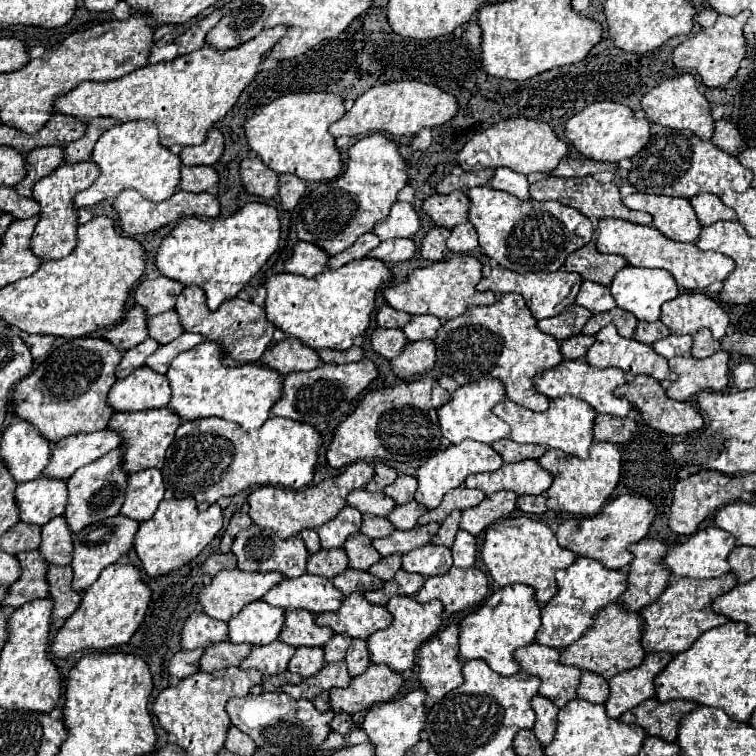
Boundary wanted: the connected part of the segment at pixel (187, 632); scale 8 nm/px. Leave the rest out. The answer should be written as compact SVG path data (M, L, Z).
M193 613L183 627L181 633L181 645L185 649L207 649L209 645L215 645L219 641L229 639L229 625L225 621L211 619L207 615Z

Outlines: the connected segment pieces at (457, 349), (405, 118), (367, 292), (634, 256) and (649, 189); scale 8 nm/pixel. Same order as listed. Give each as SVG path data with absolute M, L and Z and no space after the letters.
M507 293L499 297L497 305L475 307L463 313L463 317L443 323L443 329L435 337L435 345L439 349L439 363L435 367L443 375L453 377L459 385L497 377L505 383L511 401L531 411L545 411L549 407L551 399L535 391L533 377L563 361L561 345L555 337L537 327L537 319L519 293Z
M391 81L363 93L355 101L353 109L349 109L343 119L331 125L331 133L335 137L341 137L341 135L359 137L359 135L383 131L389 135L411 137L423 127L435 127L435 125L447 123L449 119L453 119L457 109L459 109L457 99L451 93L439 91L439 87L435 85L419 83L419 81Z
M373 257L351 261L341 269L329 269L311 279L293 273L279 273L265 283L265 313L267 319L271 319L279 329L301 339L313 349L349 349L353 345L353 339L363 335L371 323L371 313L375 309L375 291L391 279L391 269Z
M601 219L599 235L595 241L597 249L601 249L603 253L623 255L629 265L667 269L677 279L677 285L689 291L705 289L715 281L723 281L735 269L735 261L723 253L701 251L695 243L679 243L665 237L663 233L653 229L653 225L637 225L625 219Z
M653 125L651 141L633 157L633 167L629 171L629 183L635 185L639 193L679 195L687 199L701 191L715 195L723 195L727 189L745 191L751 187L751 179L751 169L745 169L737 157L721 151L711 141L701 141L691 131L677 131L661 125Z

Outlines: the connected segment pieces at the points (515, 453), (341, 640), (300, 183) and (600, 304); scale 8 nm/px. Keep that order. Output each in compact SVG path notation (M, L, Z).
M499 439L493 443L493 449L503 457L505 463L517 463L523 459L539 459L545 455L545 447L543 445L533 445L533 443L515 443L513 439Z
M333 635L331 641L323 647L325 649L325 661L327 663L337 663L337 661L343 661L345 655L347 655L347 649L351 647L351 637L347 635Z
M285 173L285 175L279 177L279 195L281 195L283 209L291 211L305 191L307 191L307 181L305 179L293 177L289 173Z
M585 281L581 285L581 291L577 295L577 303L581 307L587 307L593 315L617 307L617 303L615 303L609 287L603 287L603 285L591 283L591 281Z

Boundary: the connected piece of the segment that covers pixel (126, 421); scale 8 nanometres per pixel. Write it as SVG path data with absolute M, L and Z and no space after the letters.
M161 407L161 409L133 411L133 413L115 413L115 417L111 417L109 427L121 433L123 445L127 447L123 467L129 473L133 473L139 469L153 467L153 463L161 463L165 459L165 451L173 443L173 437L179 425L181 425L181 419L177 417L177 413L171 411L169 407Z

